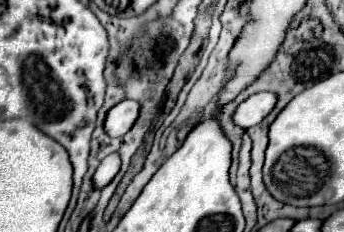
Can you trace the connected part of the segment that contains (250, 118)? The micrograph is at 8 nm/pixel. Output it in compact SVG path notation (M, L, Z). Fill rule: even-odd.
M255 93L247 101L243 101L235 111L235 123L243 129L249 129L261 123L275 107L277 95L275 93Z

